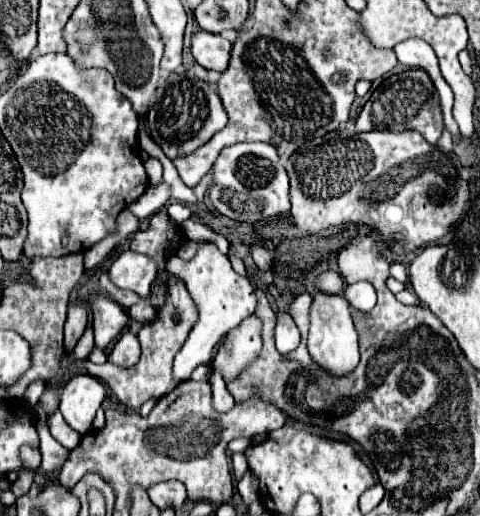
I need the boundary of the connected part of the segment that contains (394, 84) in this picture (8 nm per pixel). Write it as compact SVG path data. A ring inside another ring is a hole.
M406 70L402 74L392 74L386 78L370 96L370 100L364 104L358 120L356 120L358 132L372 132L372 130L390 130L390 132L406 132L416 130L420 132L430 144L436 144L444 130L442 110L438 92L430 80L430 76L420 70Z

